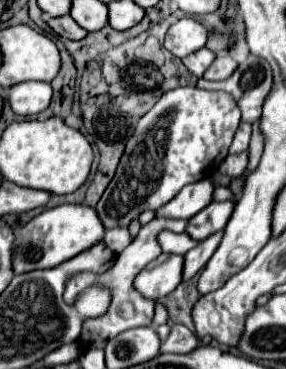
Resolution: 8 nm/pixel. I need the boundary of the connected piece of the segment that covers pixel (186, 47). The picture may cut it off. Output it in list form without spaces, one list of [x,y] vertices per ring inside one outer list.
[[[183,17],[169,27],[163,47],[181,59],[205,47],[205,43],[207,43],[207,29],[193,17]]]

